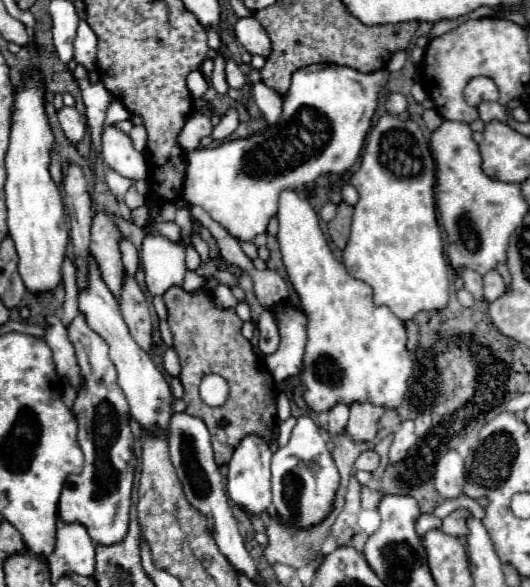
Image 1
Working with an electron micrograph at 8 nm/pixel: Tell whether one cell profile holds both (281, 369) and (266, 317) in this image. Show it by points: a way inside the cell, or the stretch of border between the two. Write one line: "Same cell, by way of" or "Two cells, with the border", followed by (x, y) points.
Two cells, with the border (263, 358), (265, 358), (267, 355), (274, 354), (274, 352), (278, 350), (281, 342), (278, 323), (274, 318), (273, 311)

